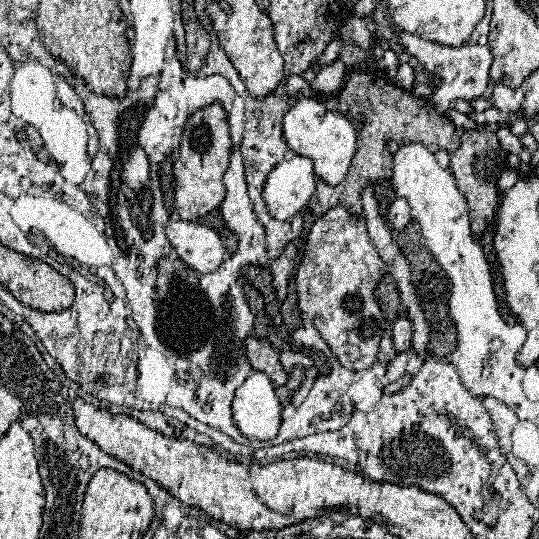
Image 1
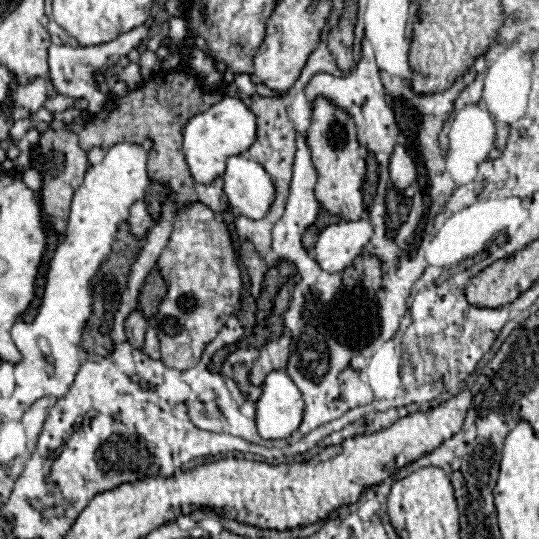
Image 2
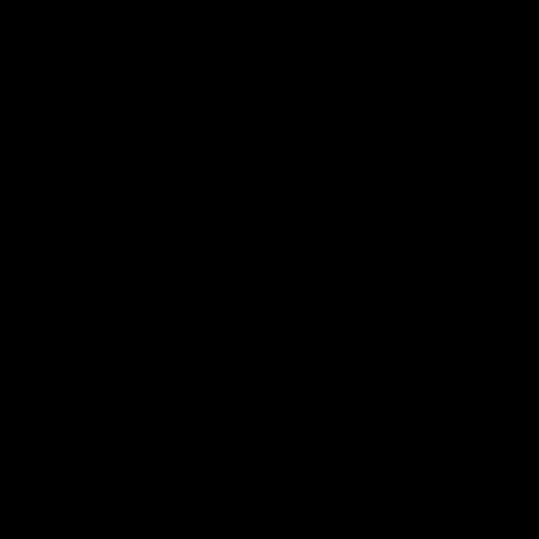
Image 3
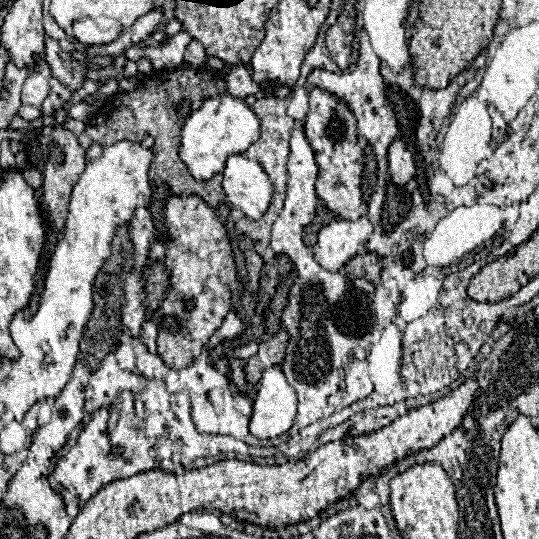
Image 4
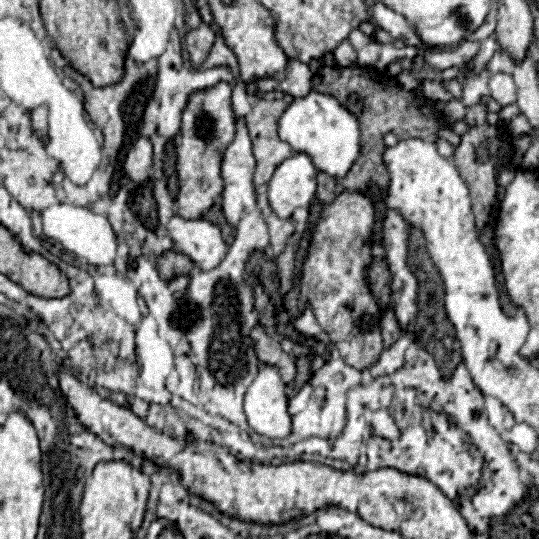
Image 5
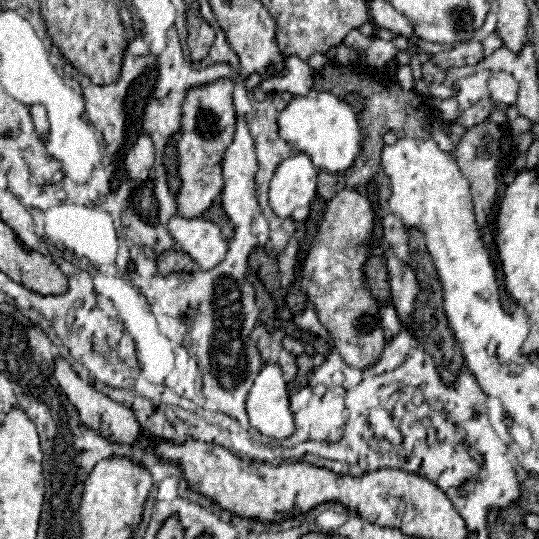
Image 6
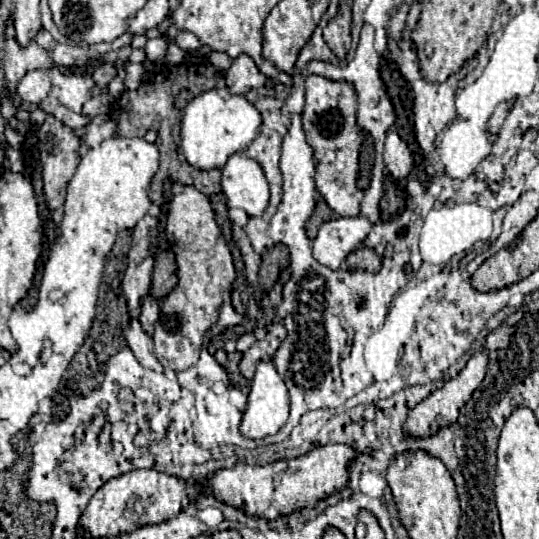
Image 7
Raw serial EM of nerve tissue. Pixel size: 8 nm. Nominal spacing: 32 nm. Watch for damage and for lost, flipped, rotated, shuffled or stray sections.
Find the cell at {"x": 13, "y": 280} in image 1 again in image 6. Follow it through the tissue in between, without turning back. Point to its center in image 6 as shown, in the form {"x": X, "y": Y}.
{"x": 0, "y": 249}

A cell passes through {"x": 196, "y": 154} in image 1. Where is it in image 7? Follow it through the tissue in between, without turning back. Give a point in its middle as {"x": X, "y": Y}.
{"x": 330, "y": 117}

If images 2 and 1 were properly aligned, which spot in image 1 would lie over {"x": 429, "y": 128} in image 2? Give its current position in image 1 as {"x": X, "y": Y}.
{"x": 109, "y": 128}

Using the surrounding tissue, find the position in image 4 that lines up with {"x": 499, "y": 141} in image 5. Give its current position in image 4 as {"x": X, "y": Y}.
{"x": 39, "y": 141}

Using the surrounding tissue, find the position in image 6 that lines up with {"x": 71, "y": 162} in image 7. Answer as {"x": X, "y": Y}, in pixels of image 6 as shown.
{"x": 467, "y": 162}

